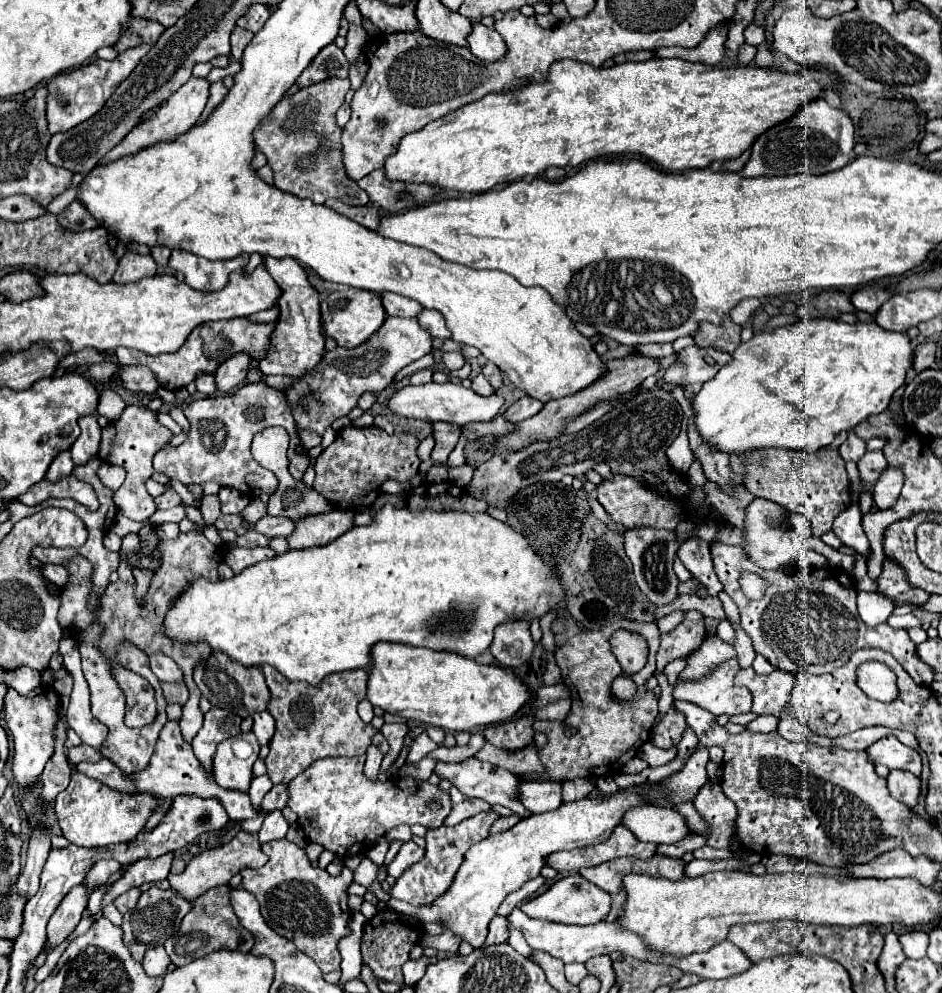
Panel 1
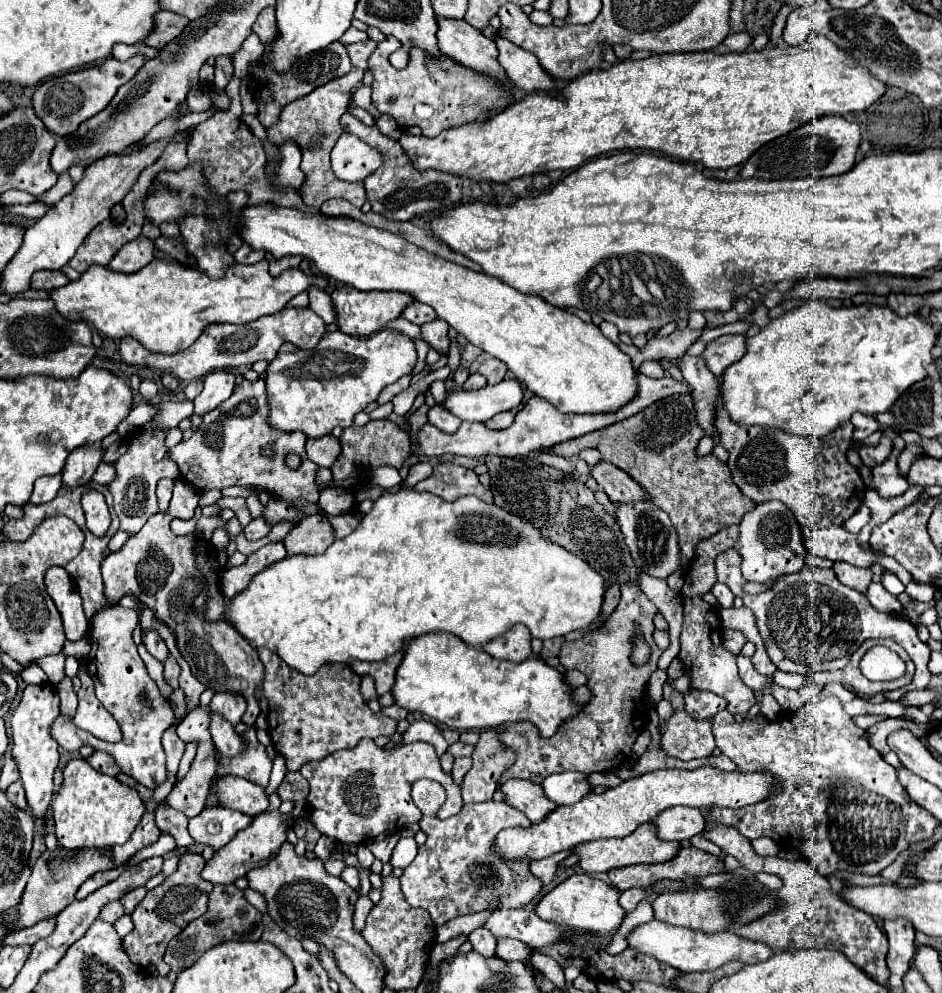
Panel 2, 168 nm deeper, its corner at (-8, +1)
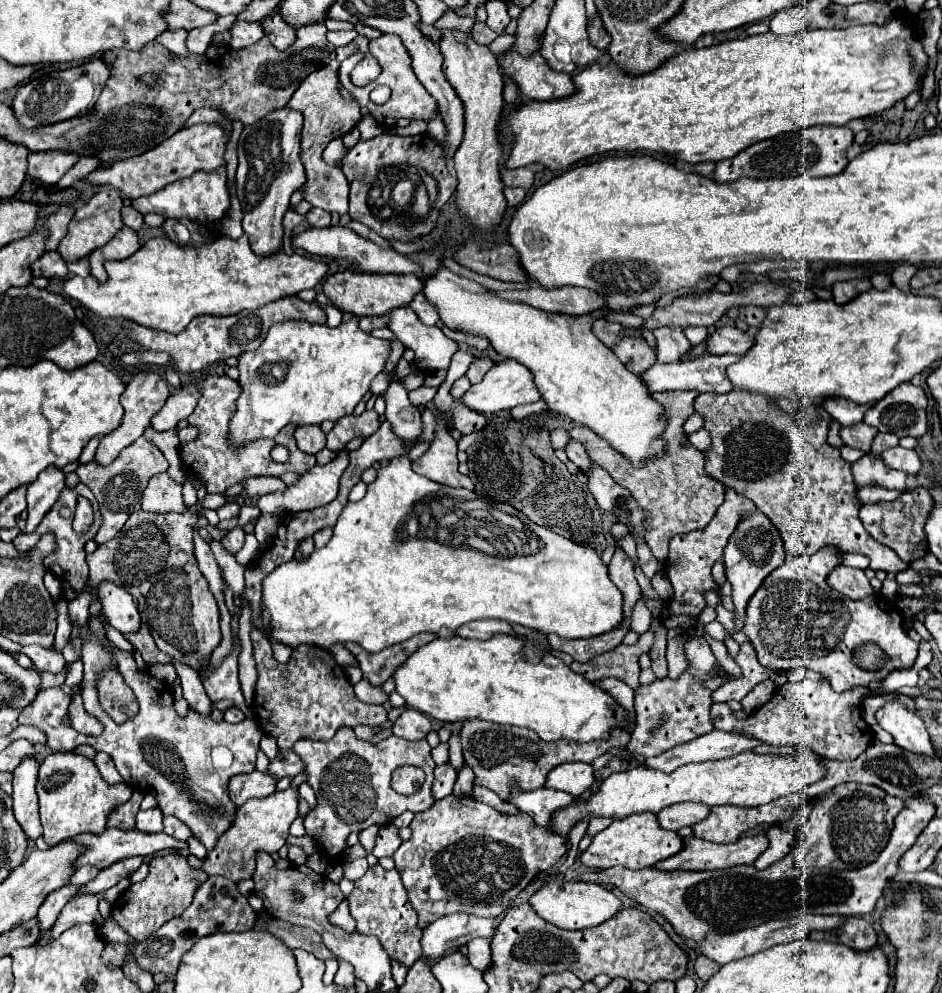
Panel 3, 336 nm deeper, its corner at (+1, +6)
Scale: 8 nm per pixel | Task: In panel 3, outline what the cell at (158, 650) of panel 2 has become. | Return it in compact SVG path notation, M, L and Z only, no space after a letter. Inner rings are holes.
M102 581L96 589L102 613L108 623L118 629L120 633L138 631L140 629L140 613L132 599L132 595L124 589L114 585L112 581Z

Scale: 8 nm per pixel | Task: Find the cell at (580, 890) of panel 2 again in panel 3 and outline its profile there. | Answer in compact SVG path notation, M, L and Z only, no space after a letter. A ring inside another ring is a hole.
M582 881L548 883L532 895L530 905L534 907L534 911L538 911L538 915L542 919L546 919L548 923L552 923L556 927L562 927L562 929L596 927L596 925L612 919L622 907L620 899L612 891L608 891L606 887L596 885L596 883L582 883Z

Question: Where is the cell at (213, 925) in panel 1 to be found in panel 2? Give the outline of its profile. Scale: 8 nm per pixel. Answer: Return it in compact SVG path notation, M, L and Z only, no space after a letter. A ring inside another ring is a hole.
M217 884L211 894L209 894L209 904L207 912L193 920L179 936L175 936L165 950L163 960L169 964L173 972L181 972L189 968L195 960L199 960L209 948L227 942L227 940L247 940L247 942L257 942L263 934L263 922L261 922L261 912L253 908L245 896L243 890L239 890L235 884Z

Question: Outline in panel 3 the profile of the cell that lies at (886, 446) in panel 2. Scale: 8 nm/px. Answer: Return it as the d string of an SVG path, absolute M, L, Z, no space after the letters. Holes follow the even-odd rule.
M864 421L856 423L854 427L842 427L842 429L840 429L842 441L844 441L846 445L850 445L850 447L862 449L864 453L870 451L870 445L872 445L872 439L874 439L876 433L878 433L876 427L870 427L870 425L866 425Z

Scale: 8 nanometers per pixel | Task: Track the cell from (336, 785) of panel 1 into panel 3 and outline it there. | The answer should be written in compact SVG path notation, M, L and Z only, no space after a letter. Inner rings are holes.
M342 727L328 741L300 739L294 743L294 751L306 763L304 773L308 773L308 783L312 785L318 805L304 817L306 835L310 835L326 857L340 857L346 851L346 837L352 831L362 831L370 825L388 825L404 811L426 811L436 799L430 793L434 781L434 761L430 755L430 745L426 739L408 741L396 735L372 745L368 741L356 739L354 731ZM400 765L416 765L426 773L426 781L418 793L400 795L392 791L390 777Z

